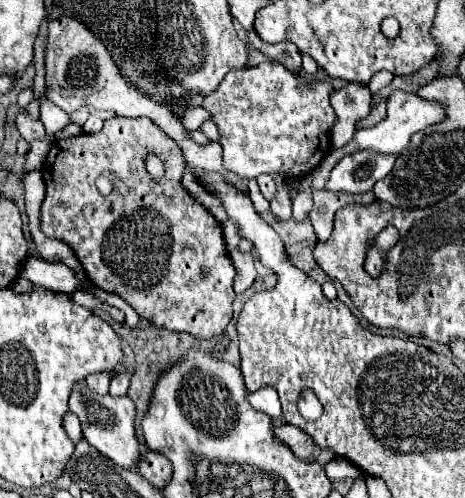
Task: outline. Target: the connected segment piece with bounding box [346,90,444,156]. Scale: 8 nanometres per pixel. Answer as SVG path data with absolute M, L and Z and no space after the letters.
M394 90L390 92L390 96L386 98L386 104L388 104L388 116L384 118L384 122L372 126L372 128L364 128L364 130L358 130L352 138L352 142L346 146L350 150L356 150L356 148L370 148L370 150L376 150L380 154L390 154L390 156L398 156L404 152L404 148L410 144L410 136L414 132L420 132L432 124L438 124L440 120L444 120L444 110L440 108L440 104L434 104L434 102L426 102L422 98L418 98L416 94L408 94L408 92L400 92L400 90Z

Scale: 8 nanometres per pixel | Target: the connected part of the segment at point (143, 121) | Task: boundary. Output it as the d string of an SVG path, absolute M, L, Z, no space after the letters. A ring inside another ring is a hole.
M116 116L116 118L106 120L104 128L100 132L96 132L96 134L82 134L82 136L68 138L68 140L54 140L52 148L50 148L48 156L46 156L44 168L42 168L42 178L44 178L44 184L46 184L46 198L44 198L42 210L40 210L40 230L48 238L56 238L56 240L68 244L72 248L72 252L76 254L76 258L80 260L88 280L94 286L98 286L100 290L110 292L110 294L118 294L120 298L124 298L138 312L140 318L152 322L158 328L170 330L170 332L188 332L194 338L210 340L210 338L220 336L224 332L224 328L228 326L230 318L232 318L232 300L234 300L232 282L234 282L234 276L236 276L236 268L232 266L232 260L230 260L230 256L228 256L228 252L224 248L220 224L192 196L188 196L188 192L182 188L180 178L182 178L182 168L184 166L186 166L186 160L184 160L182 150L178 148L178 144L174 140L170 140L156 124L152 124L150 118L134 118L132 120L132 118ZM146 152L154 152L158 156L168 156L168 172L158 182L150 180L148 174L146 174L146 168L144 168L144 154ZM202 266L208 268L206 278L200 276Z

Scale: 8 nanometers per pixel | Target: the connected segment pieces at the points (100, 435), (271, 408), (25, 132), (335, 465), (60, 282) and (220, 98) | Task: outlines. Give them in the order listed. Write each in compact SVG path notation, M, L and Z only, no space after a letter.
M76 384L70 396L70 412L74 412L80 418L84 438L100 450L106 458L116 462L122 468L134 470L142 460L142 448L140 440L136 436L134 420L136 420L136 406L128 396L114 398L114 396L96 396L86 384Z
M262 388L254 394L248 394L248 402L252 402L252 406L272 418L278 418L282 414L280 410L280 402L278 402L278 394L274 388Z
M20 114L16 118L16 128L20 132L20 136L26 140L26 142L34 142L34 140L44 140L46 138L46 132L44 132L44 126L40 120L32 120L30 116L26 114Z
M332 460L332 462L326 464L324 472L326 472L328 480L332 480L332 482L340 482L340 480L350 480L350 482L354 482L354 480L364 478L362 470L360 470L358 466L354 466L352 462L338 462L338 460Z
M28 258L20 268L20 278L30 280L36 286L54 290L54 292L76 292L78 282L74 272L64 264L48 264L42 258Z
M264 62L264 64L258 64L258 66L252 66L252 68L240 68L240 70L232 70L232 72L228 72L226 74L226 78L220 82L220 86L212 92L212 94L208 94L206 98L204 98L204 102L202 102L202 108L206 108L212 116L214 116L214 122L216 122L216 126L218 126L218 130L220 130L220 144L222 144L222 148L224 148L224 166L228 168L228 170L232 170L232 172L236 172L238 176L244 176L247 179L255 179L258 174L272 174L274 178L276 178L276 184L278 184L278 194L276 194L276 198L272 200L272 210L274 210L274 214L278 216L278 218L282 218L282 220L288 220L292 214L290 214L290 208L292 208L292 200L290 200L290 192L286 190L286 182L290 182L290 180L294 180L294 178L298 178L298 176L302 176L302 174L308 174L316 164L320 164L320 160L330 152L330 138L328 138L328 132L330 132L330 126L332 126L332 122L334 122L334 110L332 110L332 106L330 106L330 100L328 100L328 96L330 96L330 92L332 92L332 86L330 84L326 84L326 82L306 82L306 78L300 78L300 76L292 76L284 66L280 66L280 64L274 64L274 62Z

